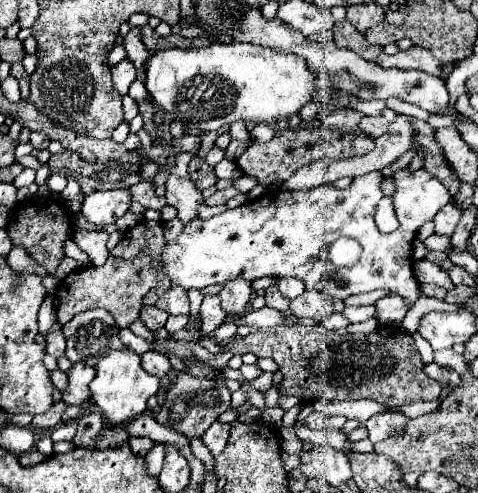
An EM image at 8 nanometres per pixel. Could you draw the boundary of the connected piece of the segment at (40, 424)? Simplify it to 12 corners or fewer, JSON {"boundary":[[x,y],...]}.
{"boundary":[[58,400],[48,412],[34,416],[32,426],[54,428],[66,404]]}

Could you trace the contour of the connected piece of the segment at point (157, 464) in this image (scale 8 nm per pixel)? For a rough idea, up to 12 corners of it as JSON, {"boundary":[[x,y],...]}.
{"boundary":[[156,442],[146,454],[148,474],[158,476],[164,460],[164,444]]}

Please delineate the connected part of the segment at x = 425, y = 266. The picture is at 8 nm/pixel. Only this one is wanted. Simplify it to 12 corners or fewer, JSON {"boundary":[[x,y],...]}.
{"boundary":[[416,260],[416,278],[446,290],[454,284],[446,270],[428,260]]}

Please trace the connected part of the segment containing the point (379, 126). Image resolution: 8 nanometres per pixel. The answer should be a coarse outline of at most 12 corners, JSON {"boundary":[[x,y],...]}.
{"boundary":[[366,116],[360,132],[378,138],[388,130],[382,116]]}

